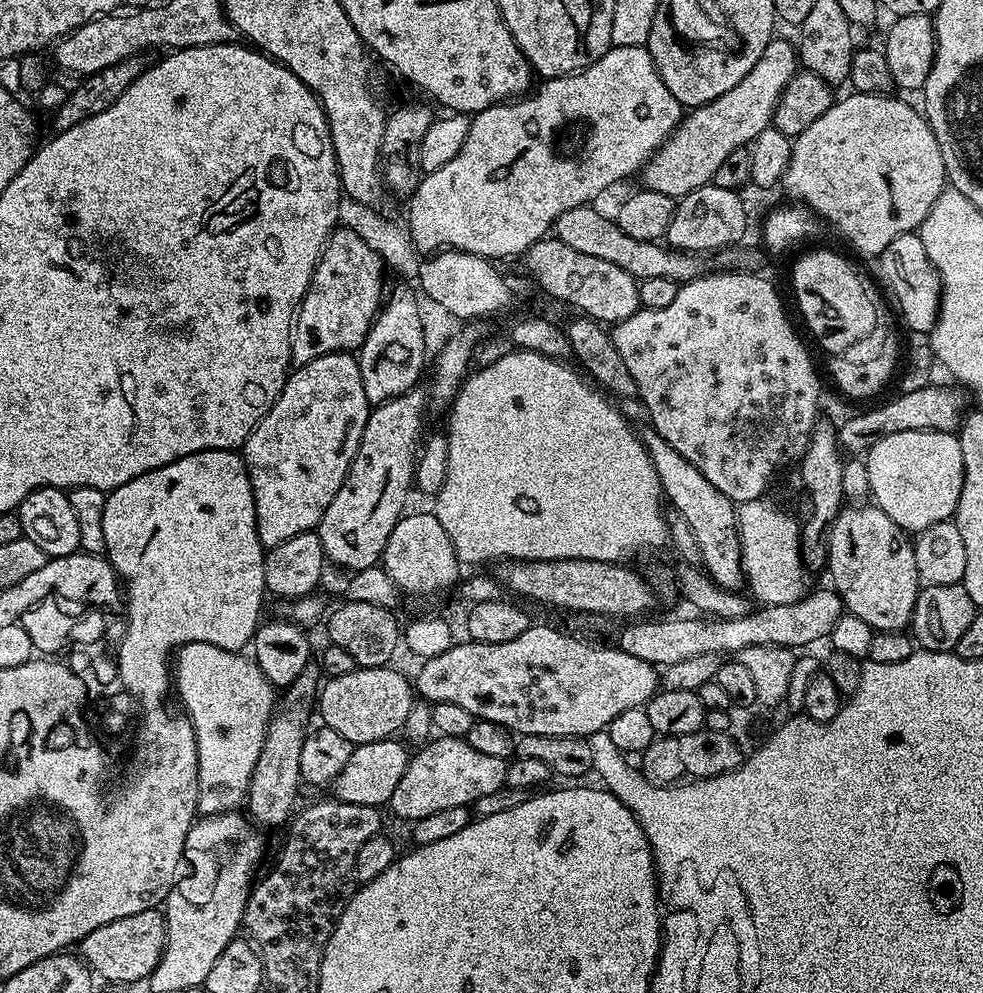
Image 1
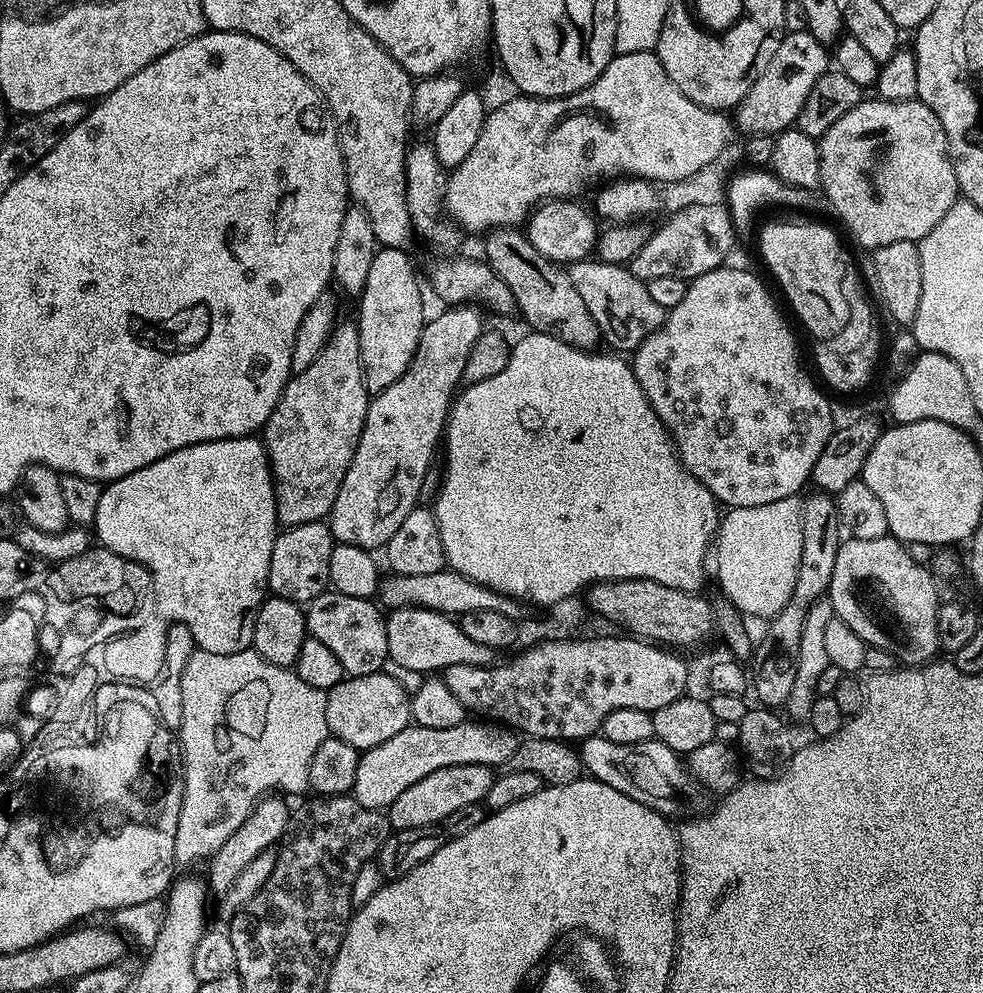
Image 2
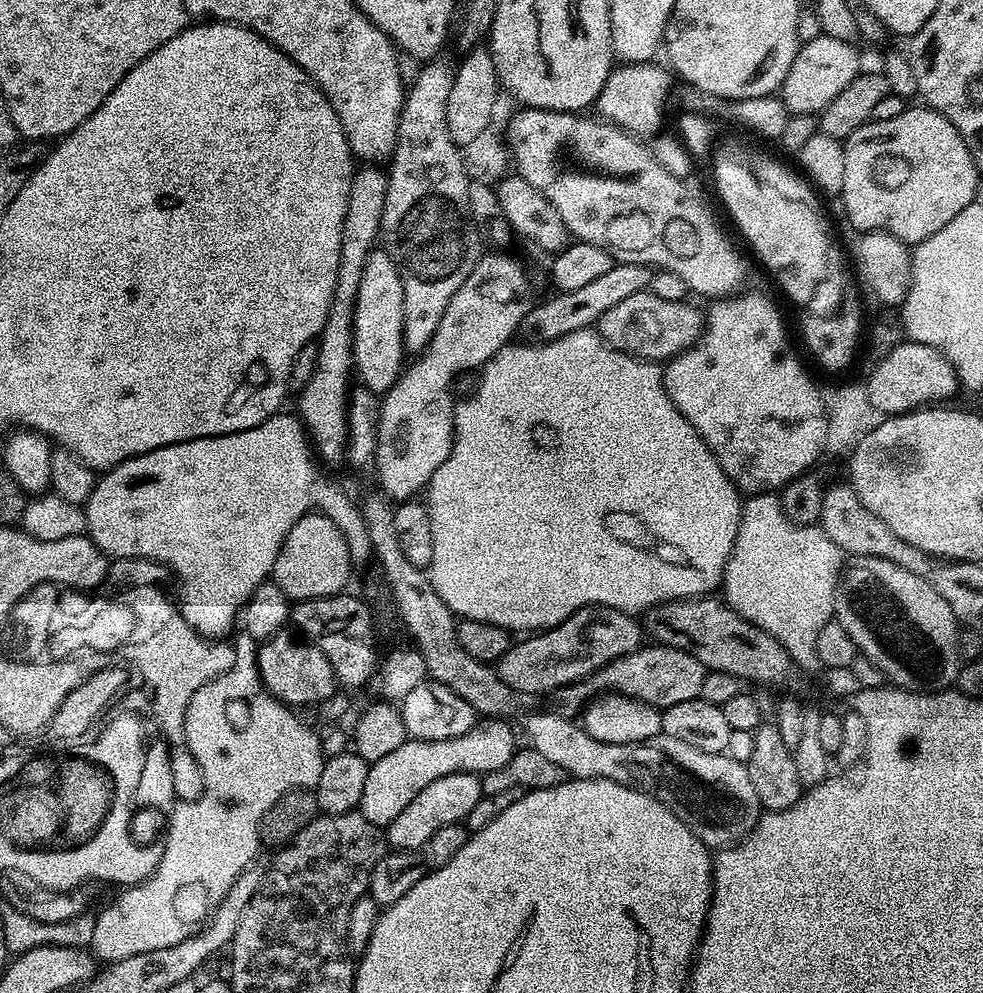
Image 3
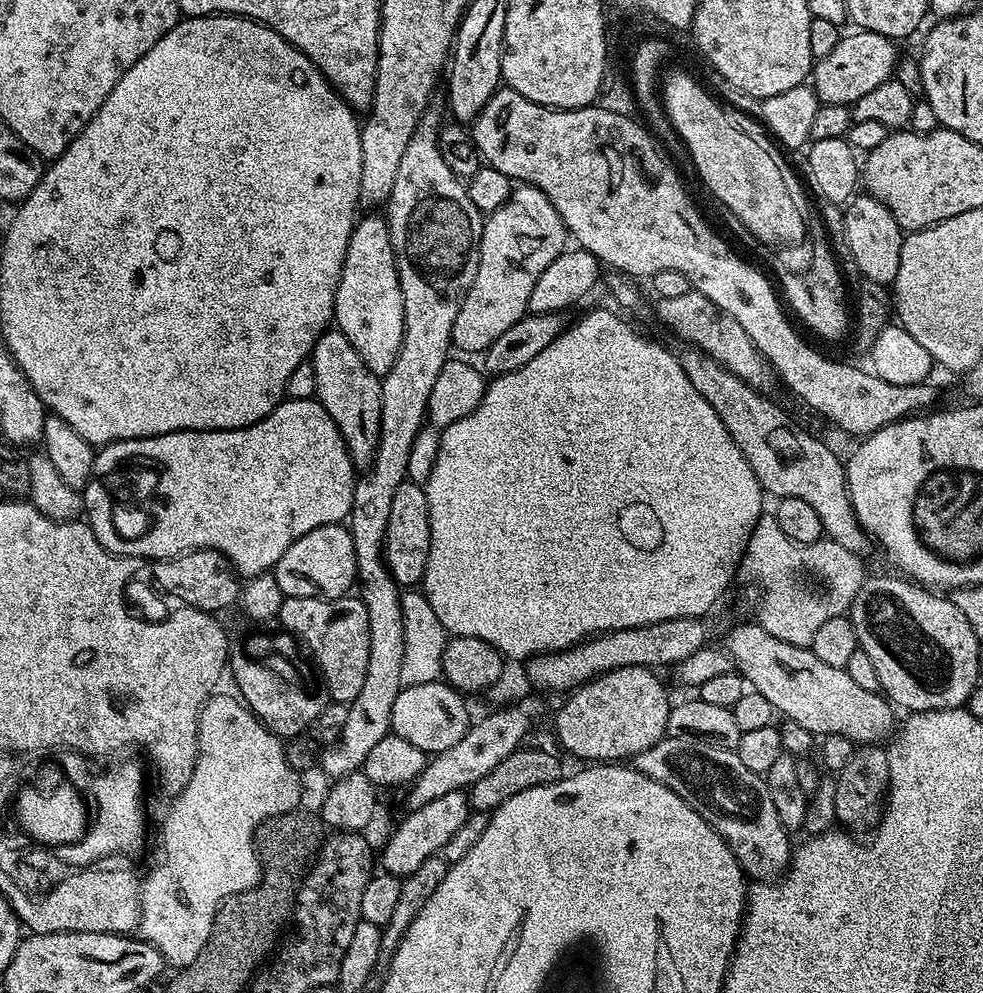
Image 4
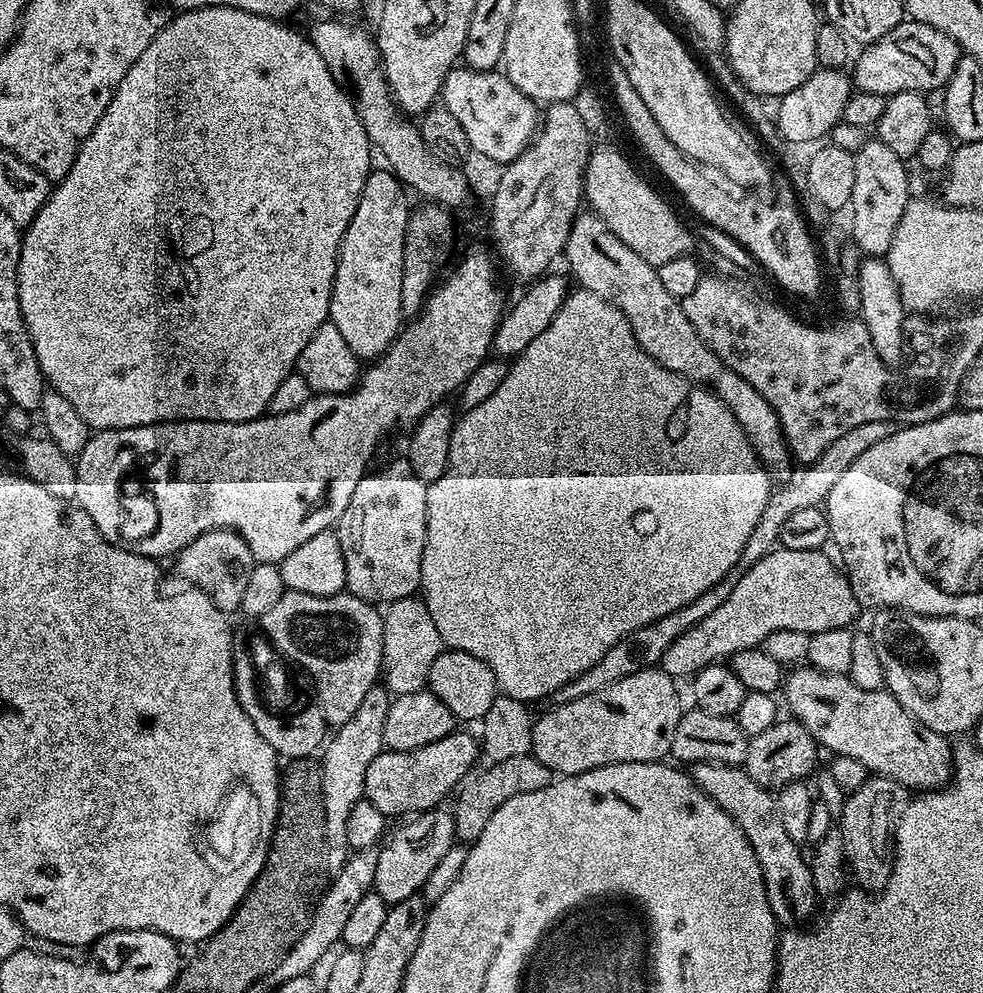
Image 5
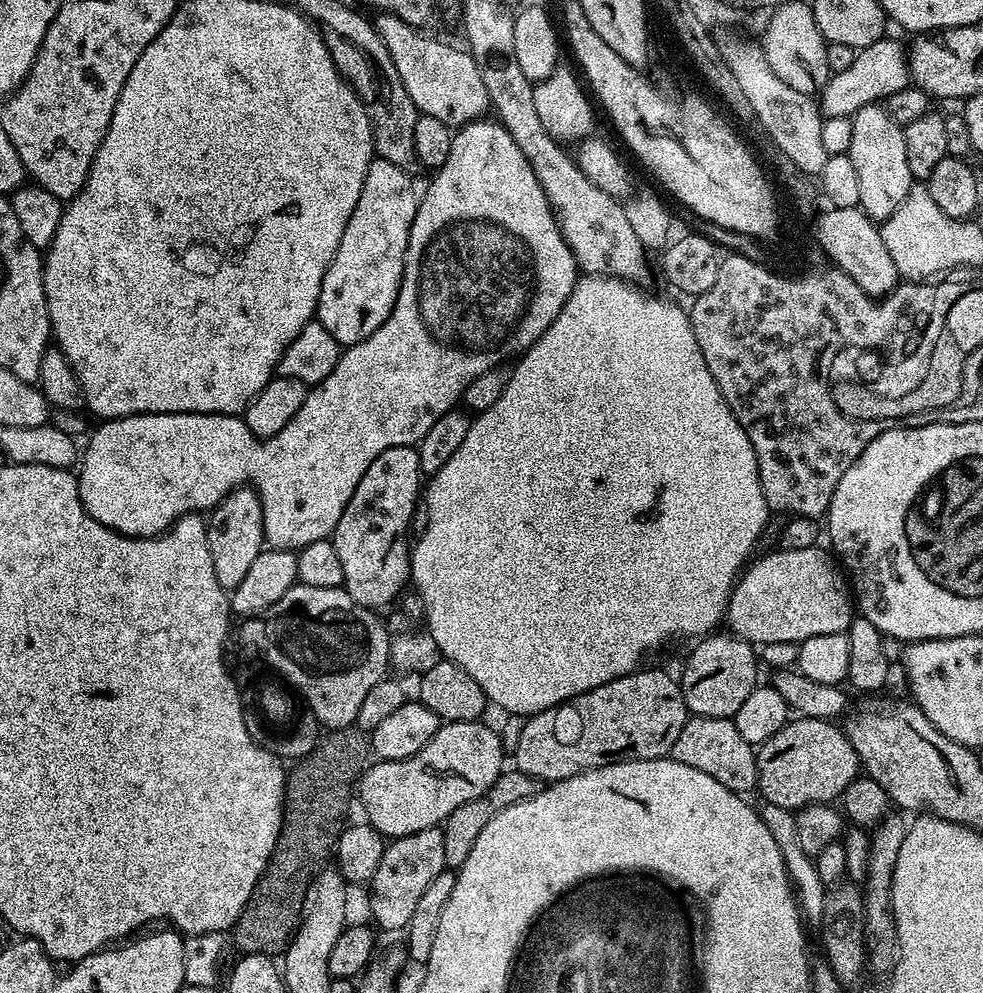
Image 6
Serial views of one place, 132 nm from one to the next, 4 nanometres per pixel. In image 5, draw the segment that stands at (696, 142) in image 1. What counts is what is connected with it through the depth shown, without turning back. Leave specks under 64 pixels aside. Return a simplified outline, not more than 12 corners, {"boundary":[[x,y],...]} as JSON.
{"boundary":[[905,18],[863,45],[861,92],[928,93],[962,59],[942,30]]}

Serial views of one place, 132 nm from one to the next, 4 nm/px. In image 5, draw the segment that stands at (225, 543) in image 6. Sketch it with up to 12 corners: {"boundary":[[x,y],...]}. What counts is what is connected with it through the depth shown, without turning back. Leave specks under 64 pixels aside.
{"boundary":[[228,529],[178,552],[174,570],[224,613],[239,611],[256,563]]}

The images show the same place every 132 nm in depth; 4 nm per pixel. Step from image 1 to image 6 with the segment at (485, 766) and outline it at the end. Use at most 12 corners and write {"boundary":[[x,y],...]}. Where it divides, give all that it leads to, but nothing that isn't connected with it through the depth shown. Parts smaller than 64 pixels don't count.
{"boundary":[[443,831],[395,837],[370,882],[371,923],[407,929],[445,871]]}

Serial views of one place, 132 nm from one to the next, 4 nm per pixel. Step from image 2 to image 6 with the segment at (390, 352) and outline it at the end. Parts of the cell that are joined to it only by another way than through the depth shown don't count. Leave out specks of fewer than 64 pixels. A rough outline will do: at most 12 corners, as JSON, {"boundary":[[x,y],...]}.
{"boundary":[[373,159],[315,319],[342,346],[394,310],[418,203]]}

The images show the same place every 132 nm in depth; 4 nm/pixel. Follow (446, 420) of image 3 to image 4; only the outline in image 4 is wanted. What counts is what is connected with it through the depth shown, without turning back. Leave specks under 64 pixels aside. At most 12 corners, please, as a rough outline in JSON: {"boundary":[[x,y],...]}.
{"boundary":[[528,184],[487,213],[452,343],[482,354],[528,312],[566,251]]}

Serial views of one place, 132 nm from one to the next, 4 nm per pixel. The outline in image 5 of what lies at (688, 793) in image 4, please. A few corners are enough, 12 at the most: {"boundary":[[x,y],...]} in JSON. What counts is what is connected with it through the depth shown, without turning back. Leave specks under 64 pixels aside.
{"boundary":[[743,767],[690,775],[750,842],[770,910],[813,919],[812,865],[782,827],[775,795]]}

